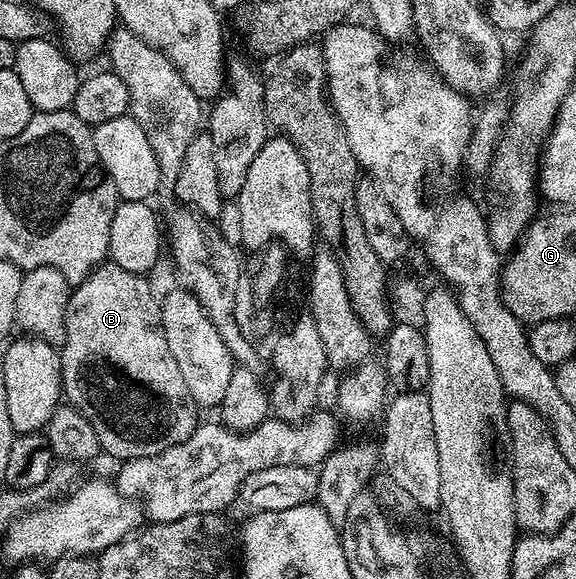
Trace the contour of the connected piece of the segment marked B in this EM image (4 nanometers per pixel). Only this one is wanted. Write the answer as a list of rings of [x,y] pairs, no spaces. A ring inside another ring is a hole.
[[[111,260],[96,266],[70,293],[65,313],[65,340],[60,347],[61,384],[68,405],[74,406],[95,428],[102,451],[128,460],[155,456],[175,444],[183,444],[199,425],[199,407],[187,392],[187,384],[167,348],[161,331],[161,304],[153,295],[148,277],[127,272]]]

